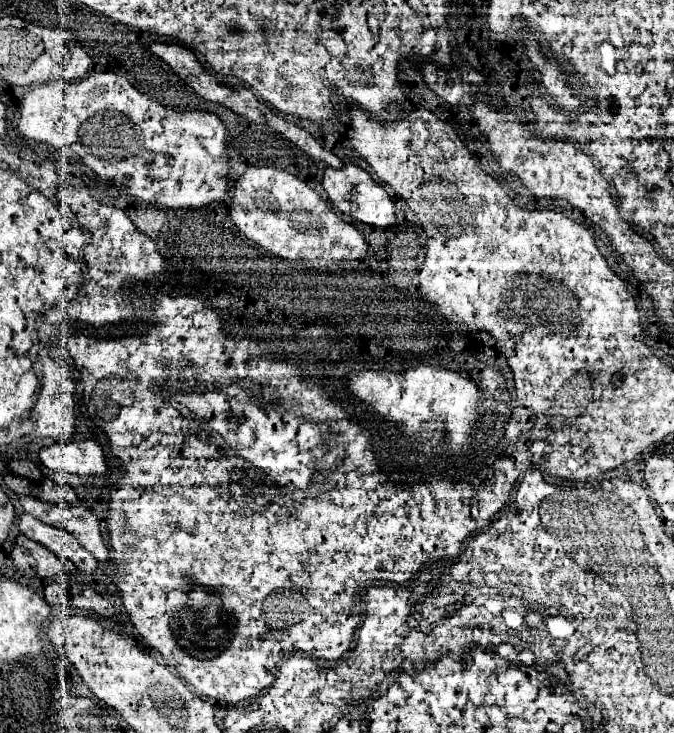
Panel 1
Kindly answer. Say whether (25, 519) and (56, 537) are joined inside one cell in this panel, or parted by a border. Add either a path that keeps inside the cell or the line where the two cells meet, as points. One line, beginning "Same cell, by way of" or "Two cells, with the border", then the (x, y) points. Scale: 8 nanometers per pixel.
Same cell, by way of (41, 530)

